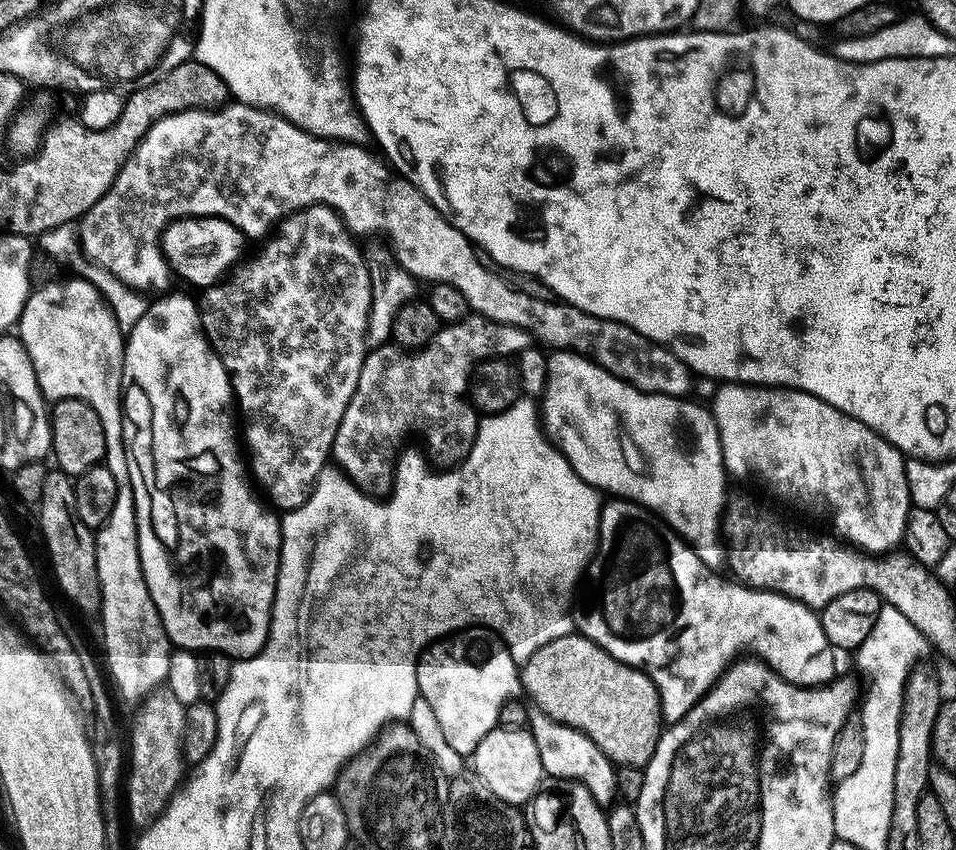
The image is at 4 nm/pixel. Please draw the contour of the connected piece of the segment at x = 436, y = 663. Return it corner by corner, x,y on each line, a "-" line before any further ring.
491,639
485,642
481,652
478,647
472,647
468,652
469,658
461,660
458,656
447,654
442,644
436,644
421,652
420,659
416,662
416,690
419,699
430,702
430,707
438,717
438,723
442,725
442,734
446,734
446,742
450,742
450,747
458,750
458,754
465,758
471,757
478,742
482,742
482,738
486,738
486,734
490,734
490,730
497,727
505,702
519,697
522,692
520,668
514,658
510,658
510,650
503,640

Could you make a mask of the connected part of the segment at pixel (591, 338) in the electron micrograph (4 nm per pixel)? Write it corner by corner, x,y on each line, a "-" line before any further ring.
556,300
535,302
534,310
536,310
536,336
534,332
534,340
541,349
552,352
577,352
580,356
593,360
602,370
614,374
614,378
618,378
643,392
681,398
687,397
691,393
688,391
692,388
692,380
694,381
692,369
686,367
668,348
663,348
661,344
655,344
650,338
638,334
638,330
634,330
617,320
598,318
594,314
583,312
581,308
576,308
572,304
557,302

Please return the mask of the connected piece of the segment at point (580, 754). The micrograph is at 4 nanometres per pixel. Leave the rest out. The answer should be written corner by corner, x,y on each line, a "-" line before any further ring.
537,710
531,713
530,731
540,751
545,777
578,781
582,786
586,786
586,790
590,790
590,794
602,806
611,805
617,799
616,768
586,734
566,724
550,720

